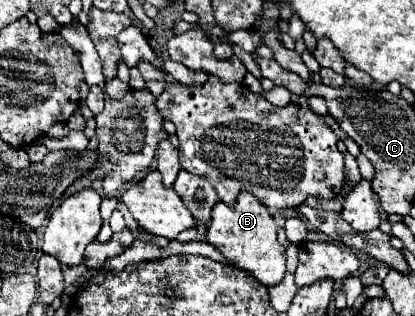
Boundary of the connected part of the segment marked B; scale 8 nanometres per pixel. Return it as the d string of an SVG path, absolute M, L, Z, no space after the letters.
M241 192L235 204L217 202L207 228L207 242L227 256L235 266L249 270L263 286L275 286L285 276L285 248L277 240L277 226L267 206L249 192Z

